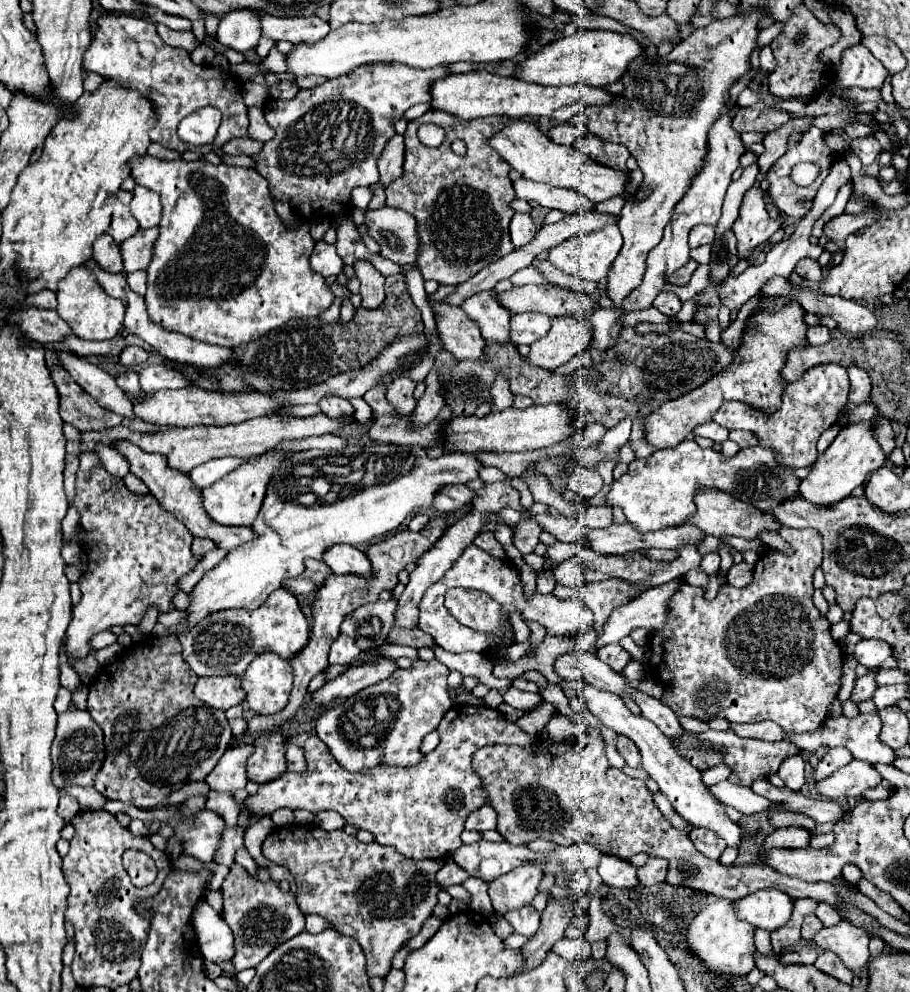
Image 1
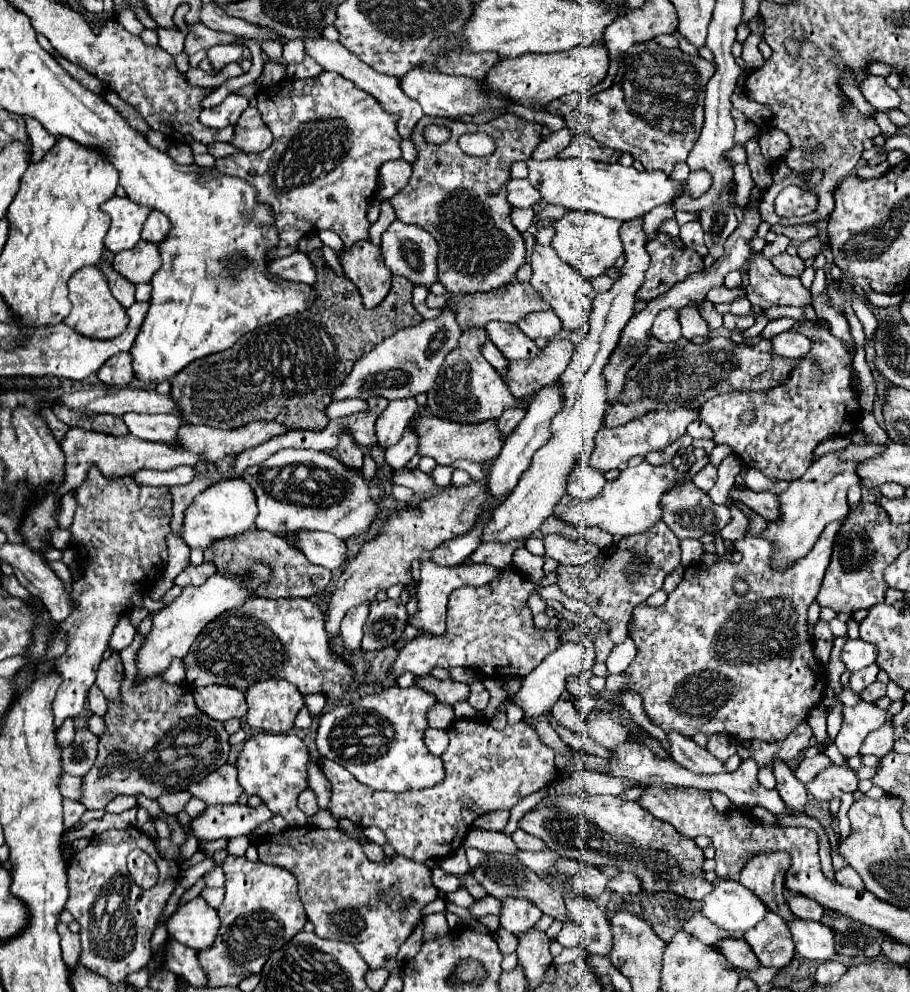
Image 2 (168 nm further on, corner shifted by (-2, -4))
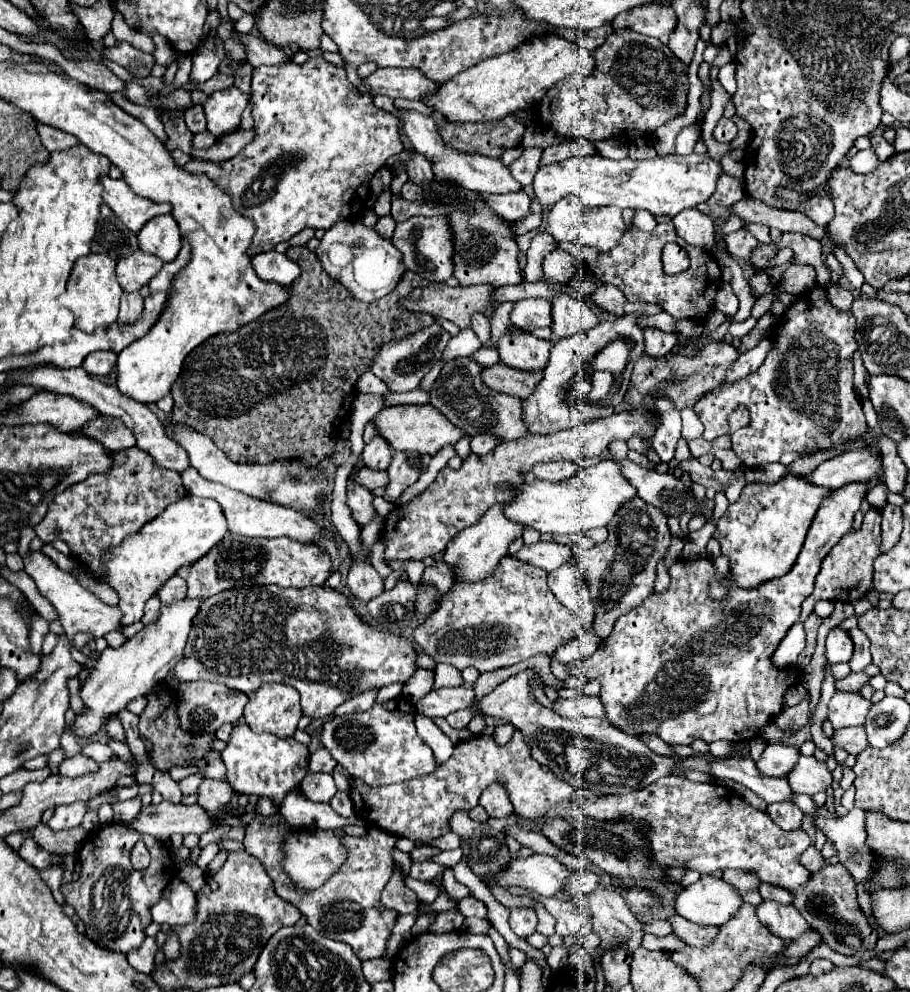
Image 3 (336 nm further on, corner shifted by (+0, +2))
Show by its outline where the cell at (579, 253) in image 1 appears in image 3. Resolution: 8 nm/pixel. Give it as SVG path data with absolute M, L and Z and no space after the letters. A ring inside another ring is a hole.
M563 197L561 201L557 201L551 211L547 213L547 233L551 233L559 243L567 241L567 243L581 243L585 247L593 247L601 253L611 251L619 239L625 233L625 223L621 217L621 209L609 207L609 209L587 209L579 203L577 197Z

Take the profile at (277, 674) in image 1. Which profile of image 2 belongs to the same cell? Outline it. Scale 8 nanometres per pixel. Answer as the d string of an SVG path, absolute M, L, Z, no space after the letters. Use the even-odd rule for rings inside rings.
M285 679L261 681L249 687L245 697L249 707L245 721L251 727L269 733L287 733L293 729L295 717L305 703L297 687Z

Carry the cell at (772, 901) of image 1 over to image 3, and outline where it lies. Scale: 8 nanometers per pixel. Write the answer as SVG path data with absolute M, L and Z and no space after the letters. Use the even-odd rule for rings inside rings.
M703 875L677 895L675 909L679 915L699 925L725 925L743 907L741 893L721 877Z

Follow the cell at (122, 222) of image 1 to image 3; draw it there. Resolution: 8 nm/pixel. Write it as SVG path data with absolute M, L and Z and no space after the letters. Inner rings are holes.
M103 177L101 183L105 187L103 201L119 217L119 221L133 233L137 233L151 217L171 211L171 205L167 203L153 203L131 193L131 189L127 189L127 183L123 179L115 181L111 177Z

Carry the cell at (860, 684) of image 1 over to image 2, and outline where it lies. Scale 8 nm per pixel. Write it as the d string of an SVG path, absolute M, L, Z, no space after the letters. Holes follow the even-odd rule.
M875 663L869 665L869 667L865 667L865 669L861 669L861 671L855 671L855 673L851 673L849 687L851 687L855 693L861 693L869 683L875 681L877 673L879 673L879 667L877 667Z

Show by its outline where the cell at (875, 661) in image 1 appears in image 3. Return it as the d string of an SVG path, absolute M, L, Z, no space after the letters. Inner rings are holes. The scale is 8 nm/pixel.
M831 629L825 641L825 657L829 663L849 663L855 651L853 639L843 629Z

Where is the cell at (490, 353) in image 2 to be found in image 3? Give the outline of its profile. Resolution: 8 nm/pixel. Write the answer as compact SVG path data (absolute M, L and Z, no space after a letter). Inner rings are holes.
M475 313L471 317L471 327L475 331L475 335L479 337L479 341L485 345L487 341L491 341L491 325L489 325L489 319L485 315L479 315Z

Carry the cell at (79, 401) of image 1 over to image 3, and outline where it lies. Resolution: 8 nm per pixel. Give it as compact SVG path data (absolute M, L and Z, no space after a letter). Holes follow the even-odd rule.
M99 415L97 419L91 419L87 421L87 425L83 425L83 433L91 439L97 439L99 443L105 445L105 449L111 451L129 449L135 445L135 437L131 429L127 429L123 421L119 421L117 417Z

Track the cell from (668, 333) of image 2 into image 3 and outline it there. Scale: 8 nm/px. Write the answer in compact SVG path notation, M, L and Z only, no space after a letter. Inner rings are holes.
M655 327L645 329L645 353L649 353L651 357L667 355L677 343L679 343L679 334L677 333L665 333Z

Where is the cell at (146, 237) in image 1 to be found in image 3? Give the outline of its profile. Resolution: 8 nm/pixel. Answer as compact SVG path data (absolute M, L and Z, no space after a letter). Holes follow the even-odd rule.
M139 249L135 253L117 259L117 267L115 267L117 281L127 293L139 291L143 285L147 285L151 277L155 277L155 273L159 273L161 265L163 261L159 261L159 257L151 253L143 253Z

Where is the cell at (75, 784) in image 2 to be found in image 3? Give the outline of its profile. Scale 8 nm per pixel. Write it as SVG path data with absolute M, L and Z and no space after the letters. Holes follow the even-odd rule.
M75 755L75 757L65 759L59 765L59 775L61 777L79 777L79 775L95 771L95 769L97 769L97 763L93 759L85 757L85 755Z

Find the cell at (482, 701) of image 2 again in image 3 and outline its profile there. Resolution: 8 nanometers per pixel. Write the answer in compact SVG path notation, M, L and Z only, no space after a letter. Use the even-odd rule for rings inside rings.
M447 687L447 689L435 689L427 693L417 705L417 713L427 715L431 719L447 717L453 711L467 709L475 699L475 693L465 687Z

